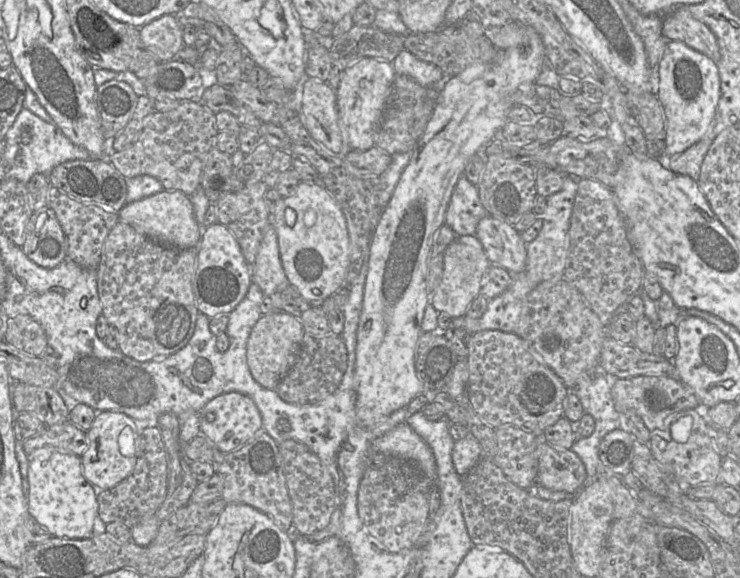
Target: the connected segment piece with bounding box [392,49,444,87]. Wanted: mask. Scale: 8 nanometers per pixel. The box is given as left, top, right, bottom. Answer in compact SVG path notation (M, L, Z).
M402 50L392 62L396 75L405 75L423 87L440 86L444 73L433 63L417 58L408 50Z

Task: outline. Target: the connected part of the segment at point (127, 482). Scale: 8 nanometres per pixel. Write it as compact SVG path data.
M157 425L141 427L140 451L133 471L116 486L97 493L98 517L105 523L120 522L132 528L144 518L156 515L165 499L168 463L162 433Z

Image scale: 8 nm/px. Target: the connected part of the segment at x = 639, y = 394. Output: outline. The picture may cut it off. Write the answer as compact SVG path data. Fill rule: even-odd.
M635 376L632 378L613 379L611 395L618 413L625 414L633 410L650 432L662 428L664 420L673 414L694 409L698 405L698 397L677 376Z

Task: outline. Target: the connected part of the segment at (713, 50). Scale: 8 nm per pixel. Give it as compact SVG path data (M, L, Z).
M674 10L663 17L662 33L668 41L680 41L715 63L720 57L716 36L707 25L686 11Z

